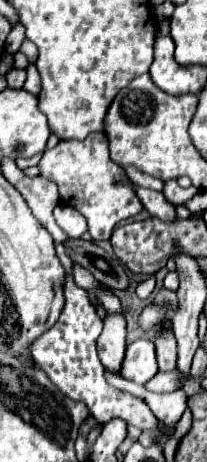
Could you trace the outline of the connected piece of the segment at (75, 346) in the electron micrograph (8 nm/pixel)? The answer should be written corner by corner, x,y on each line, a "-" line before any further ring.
70,275
64,277
64,299
66,303
54,329
42,333
30,345
30,355
34,357
36,365
52,379
52,383
56,383
56,387
64,395
68,395
74,401
84,401
98,425
104,425
106,421
120,417
128,425
138,427
142,431
156,429
158,421
154,413
148,409
148,405
144,403
144,399
118,391
106,381
104,367
96,351
96,341
102,333
102,319
96,315
94,305
88,301
88,291
80,289

